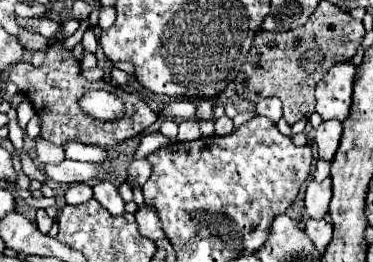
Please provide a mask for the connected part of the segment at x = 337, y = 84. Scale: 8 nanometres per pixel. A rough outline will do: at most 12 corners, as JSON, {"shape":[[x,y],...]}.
{"shape":[[353,61],[335,63],[317,83],[315,111],[343,121],[351,107]]}

